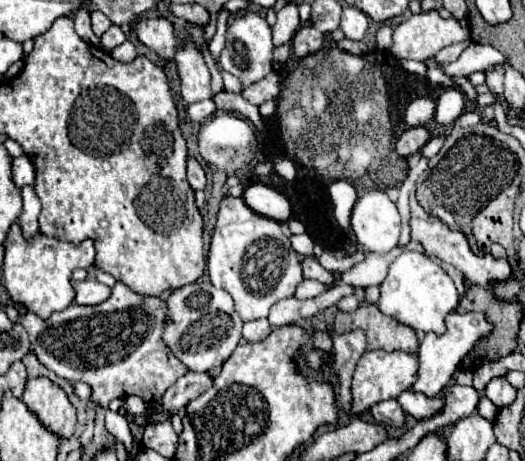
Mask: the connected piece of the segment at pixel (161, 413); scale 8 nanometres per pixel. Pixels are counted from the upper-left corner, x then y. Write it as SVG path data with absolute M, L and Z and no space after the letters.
M116 283L112 295L104 303L92 307L72 303L66 311L52 313L46 321L26 311L20 315L20 323L30 335L32 351L38 361L58 377L88 383L92 389L90 401L94 405L104 407L112 399L136 395L146 403L144 417L150 423L162 423L170 419L170 413L162 409L162 395L188 373L188 367L172 357L172 351L164 345L162 331L166 325L166 311L168 305L162 297L138 295L128 285Z

